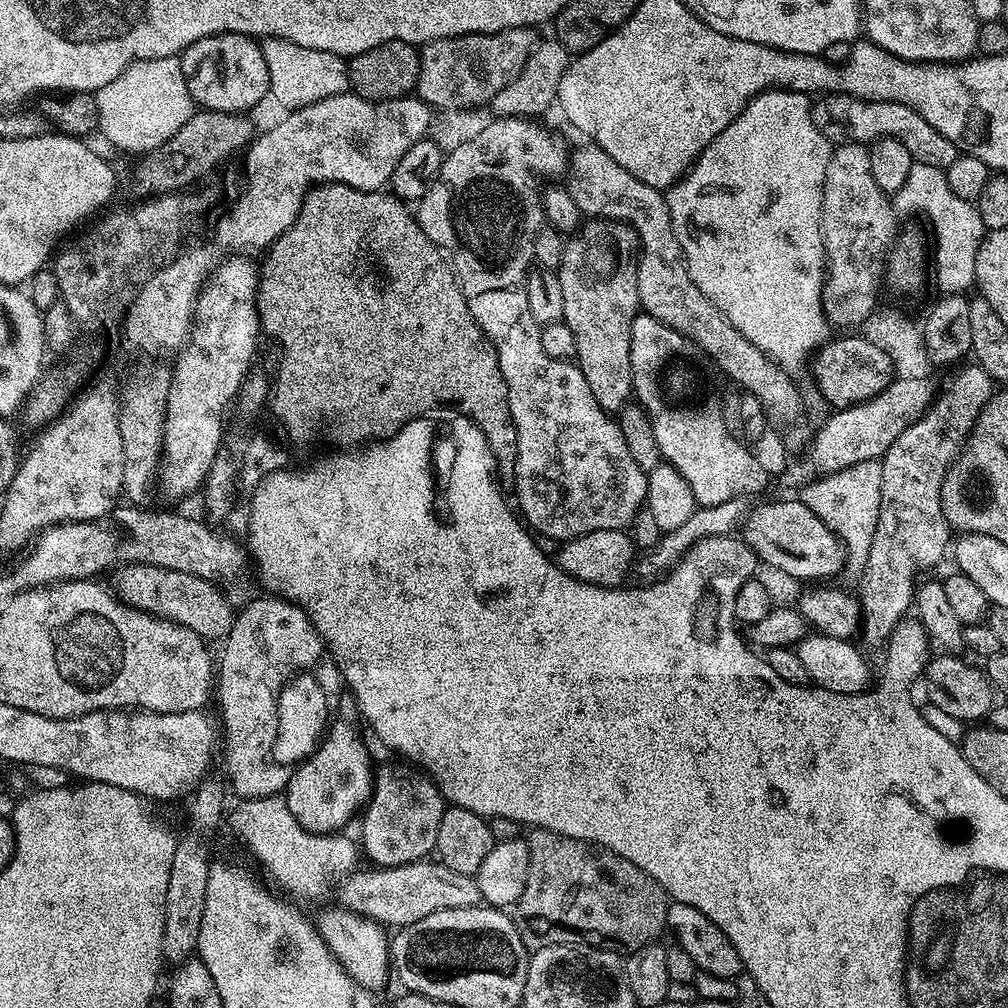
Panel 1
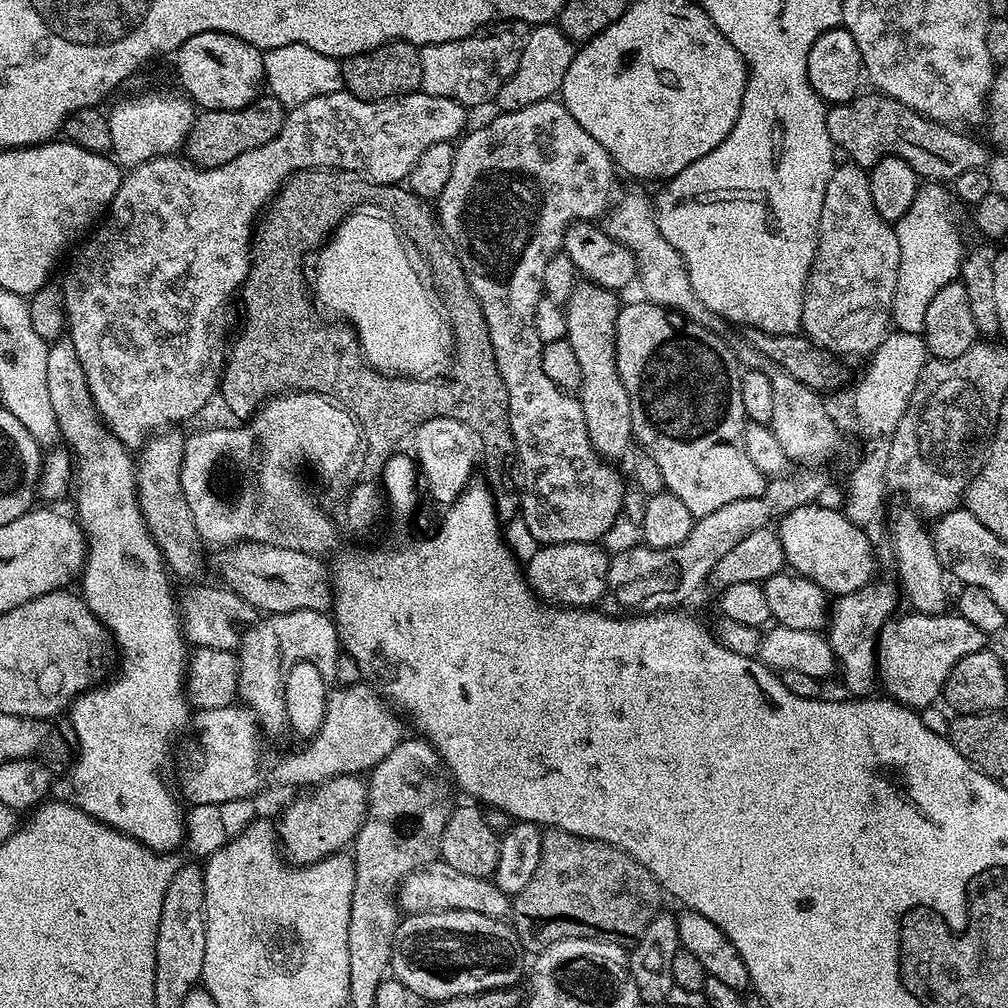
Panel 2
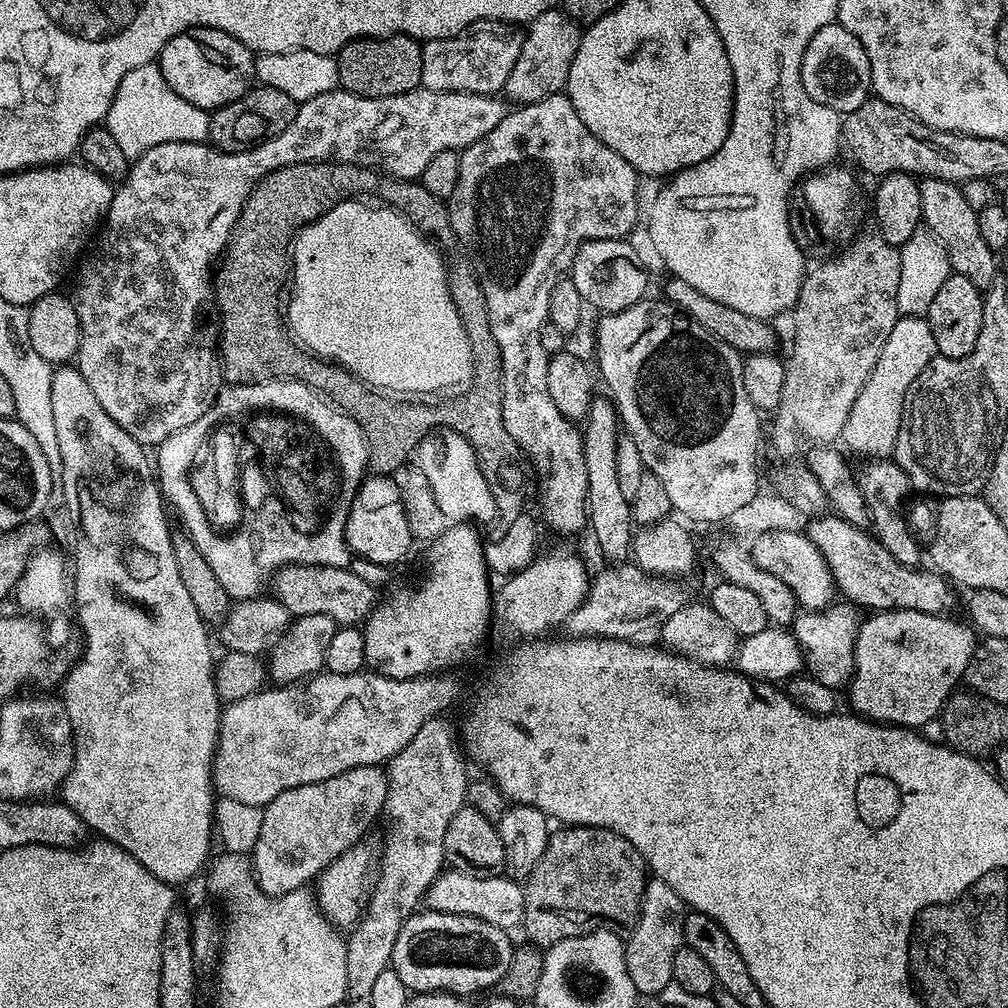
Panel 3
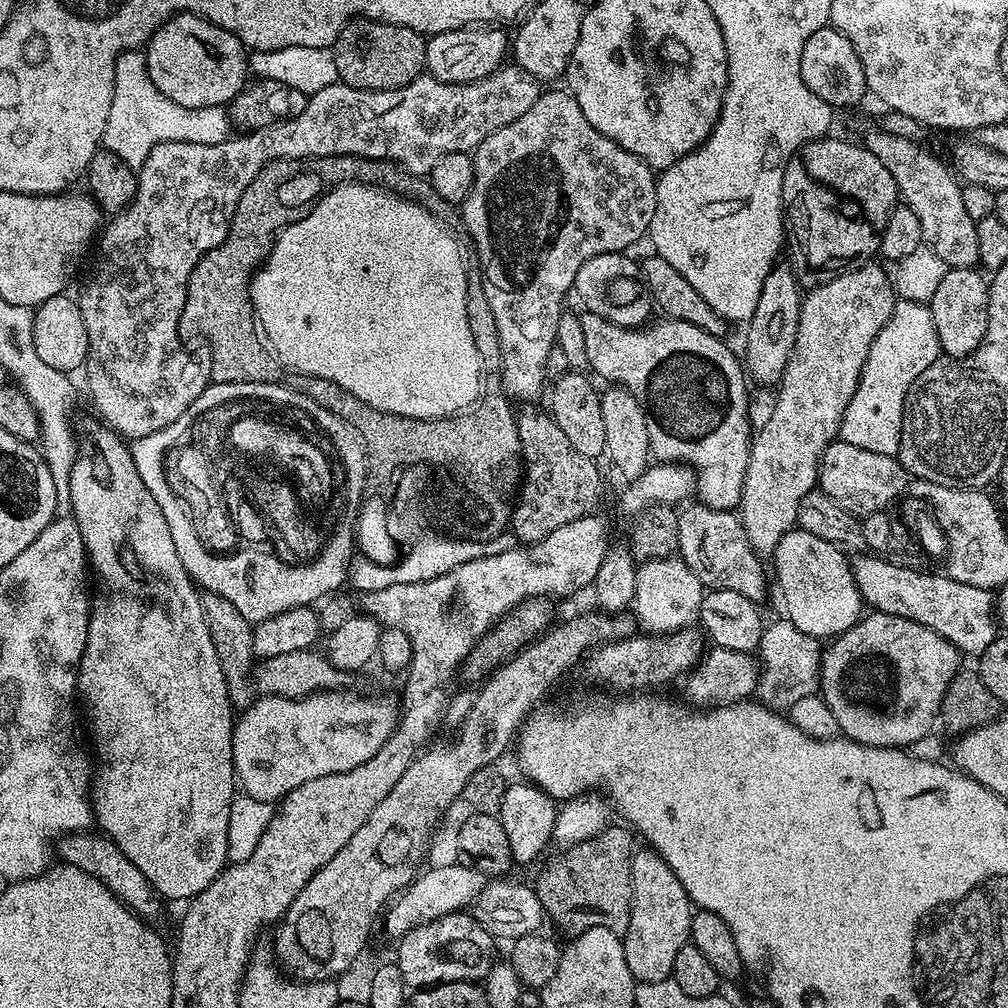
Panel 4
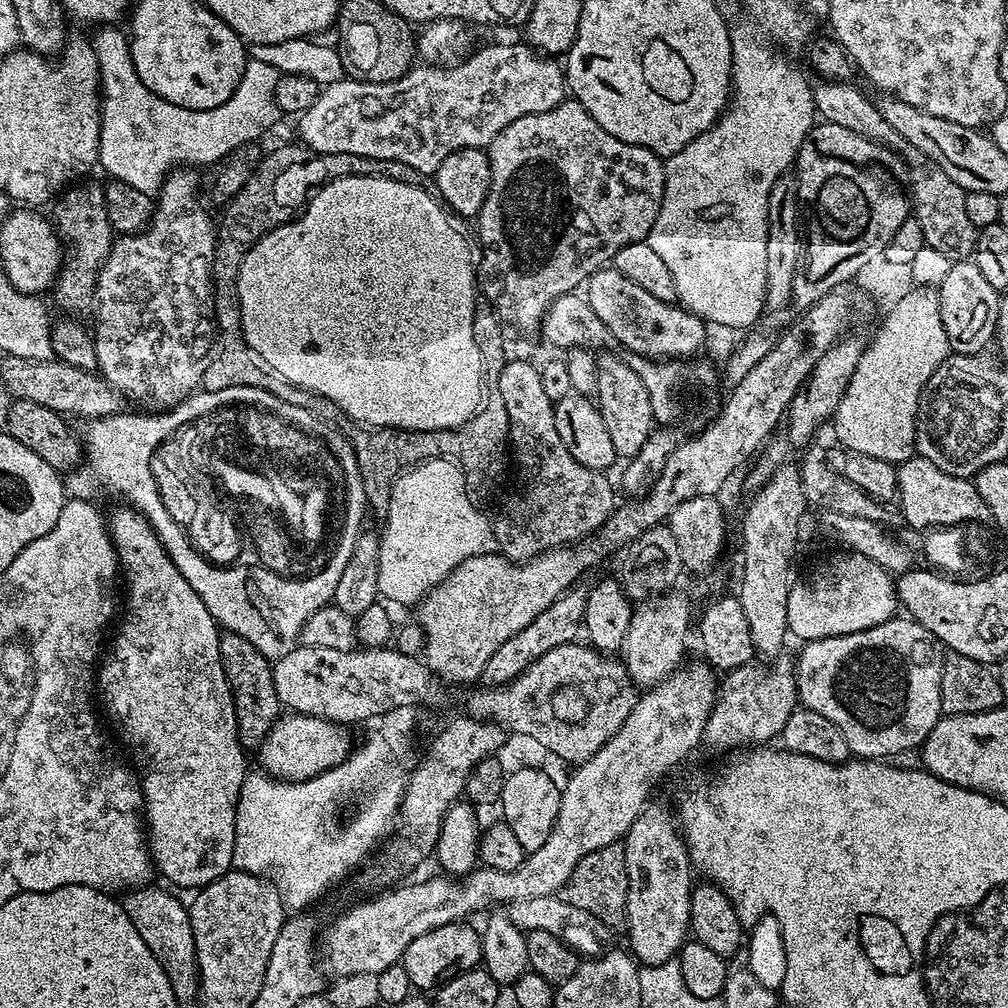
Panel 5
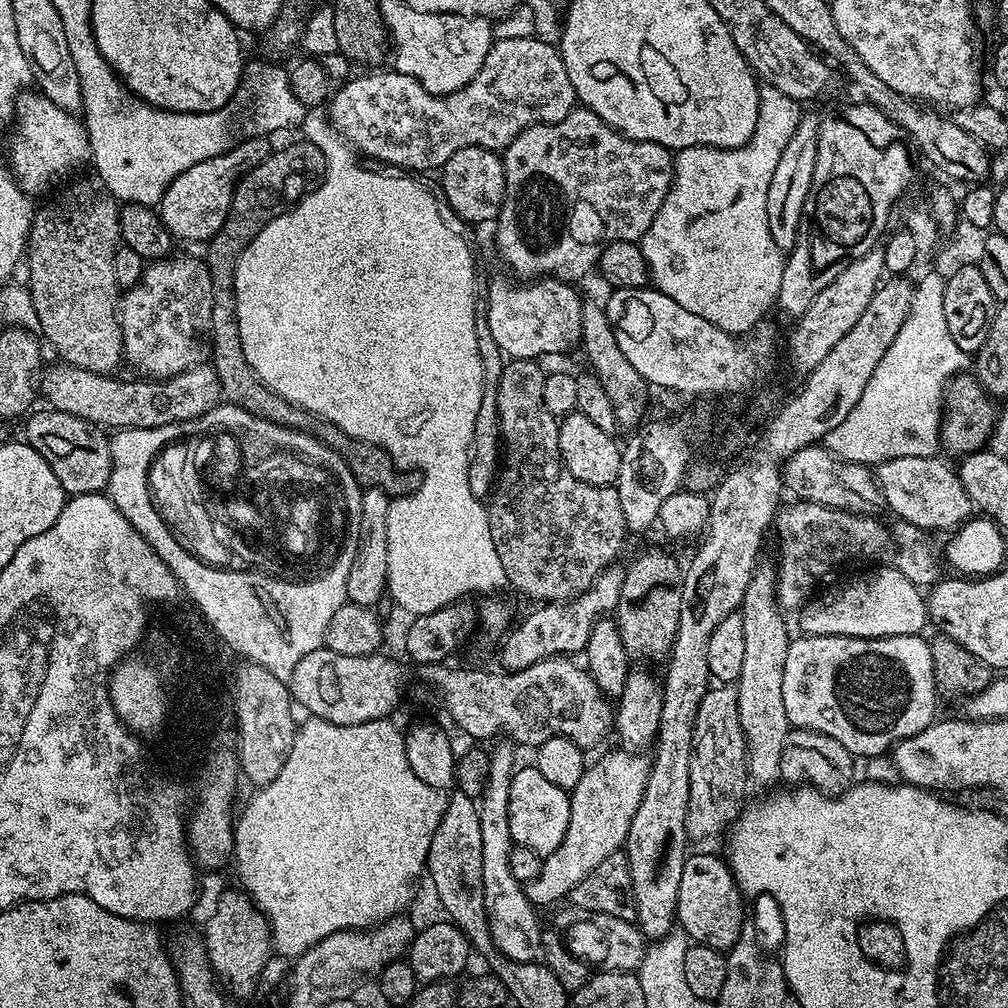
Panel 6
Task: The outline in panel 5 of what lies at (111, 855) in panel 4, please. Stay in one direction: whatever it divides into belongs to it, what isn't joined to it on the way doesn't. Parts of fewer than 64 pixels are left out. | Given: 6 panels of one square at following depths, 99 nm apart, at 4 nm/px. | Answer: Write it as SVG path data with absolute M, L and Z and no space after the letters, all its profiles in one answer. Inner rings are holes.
M144 886L133 891L136 892L133 896L123 897L124 913L128 915L130 922L134 922L138 934L142 934L142 942L150 946L150 954L158 958L162 970L170 978L170 986L177 1000L181 1005L188 1006L192 999L194 1001L197 999L200 990L191 911L178 897L171 896L160 888L148 887Z

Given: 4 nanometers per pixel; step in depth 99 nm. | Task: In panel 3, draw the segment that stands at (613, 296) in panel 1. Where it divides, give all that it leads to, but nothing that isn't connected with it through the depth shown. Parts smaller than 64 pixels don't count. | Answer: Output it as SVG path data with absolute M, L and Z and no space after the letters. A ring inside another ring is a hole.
M597 395L582 428L586 478L588 479L588 524L600 552L607 563L619 566L629 559L634 535L634 521L630 501L622 496L618 482L618 444L622 437L620 413L607 395Z

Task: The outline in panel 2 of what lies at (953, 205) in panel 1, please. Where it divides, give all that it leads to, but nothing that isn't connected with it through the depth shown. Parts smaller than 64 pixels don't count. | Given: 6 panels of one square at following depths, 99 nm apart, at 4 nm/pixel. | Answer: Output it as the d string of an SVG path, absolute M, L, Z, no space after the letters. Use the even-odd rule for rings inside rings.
M935 181L923 183L913 205L894 224L899 266L898 286L892 303L892 324L900 332L922 334L931 299L944 285L953 283L960 275L966 247L950 210L954 205L951 193L945 188L945 185Z

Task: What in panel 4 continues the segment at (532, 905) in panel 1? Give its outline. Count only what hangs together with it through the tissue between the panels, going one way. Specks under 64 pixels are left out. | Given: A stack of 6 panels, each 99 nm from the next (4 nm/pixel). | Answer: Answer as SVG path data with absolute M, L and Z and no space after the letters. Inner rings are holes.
M604 826L589 840L565 847L561 851L564 853L534 881L545 917L553 920L567 934L579 934L594 926L606 926L606 930L623 934L630 926L630 870L632 853L637 851L638 844L632 841L633 833L624 828Z

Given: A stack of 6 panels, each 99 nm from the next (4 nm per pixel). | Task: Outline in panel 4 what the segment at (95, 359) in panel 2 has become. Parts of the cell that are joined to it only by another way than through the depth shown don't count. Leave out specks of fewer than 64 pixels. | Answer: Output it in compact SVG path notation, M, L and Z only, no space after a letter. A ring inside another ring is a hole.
M501 66L491 76L482 78L473 84L447 84L427 74L419 76L419 78L407 84L404 88L382 90L381 92L358 90L339 82L326 84L317 87L309 95L306 102L306 110L302 110L302 114L291 116L288 120L279 120L276 124L271 124L265 128L254 128L245 131L243 134L236 134L240 136L233 135L220 144L166 142L165 144L154 146L154 150L150 150L146 162L140 165L138 169L136 196L128 203L127 208L123 208L120 212L115 213L103 225L102 235L98 240L98 244L100 242L100 249L96 252L96 261L92 264L92 273L89 274L88 281L85 282L80 296L78 295L82 321L84 321L89 334L89 350L86 363L86 371L88 370L88 392L92 395L92 400L96 403L97 410L100 411L98 413L99 419L121 437L127 438L132 442L139 442L143 436L155 436L158 430L170 426L170 422L179 420L180 415L208 387L210 383L209 365L207 363L199 364L190 353L184 352L183 346L180 345L180 331L182 331L180 315L186 302L188 279L194 270L194 266L200 261L205 251L218 246L226 238L228 227L232 221L232 215L238 206L238 198L242 198L246 186L250 186L250 182L254 182L254 178L258 174L258 170L262 170L262 166L266 166L275 160L307 160L317 156L365 156L366 158L392 160L396 164L402 164L404 167L409 168L411 172L421 174L431 173L434 162L438 162L438 158L442 158L446 154L454 154L455 152L471 153L486 137L494 134L494 130L498 130L502 126L510 126L510 122L514 122L514 118L522 118L522 114L526 114L526 110L530 110L530 106L534 106L534 102L540 97L542 91L536 77L524 72L523 69L517 66L508 67Z

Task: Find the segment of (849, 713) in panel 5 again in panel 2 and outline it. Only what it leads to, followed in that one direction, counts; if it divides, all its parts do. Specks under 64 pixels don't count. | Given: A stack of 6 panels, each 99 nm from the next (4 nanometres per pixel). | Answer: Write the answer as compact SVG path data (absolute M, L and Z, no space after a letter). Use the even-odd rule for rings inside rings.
M909 611L907 615L897 615L889 620L880 632L876 650L878 684L899 704L923 710L933 707L941 699L950 670L954 670L954 666L962 662L966 654L985 651L986 634L978 630L974 622L966 622L966 618L958 614L927 616Z

